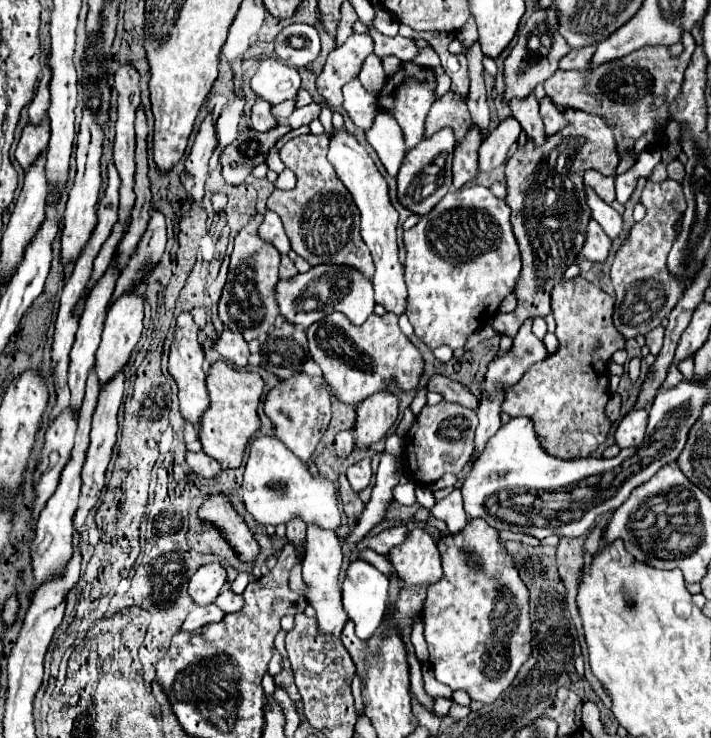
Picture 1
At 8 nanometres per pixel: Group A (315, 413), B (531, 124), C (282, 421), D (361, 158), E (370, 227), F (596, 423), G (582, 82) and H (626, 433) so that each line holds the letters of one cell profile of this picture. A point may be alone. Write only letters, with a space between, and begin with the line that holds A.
A C
B
D E
F
G
H

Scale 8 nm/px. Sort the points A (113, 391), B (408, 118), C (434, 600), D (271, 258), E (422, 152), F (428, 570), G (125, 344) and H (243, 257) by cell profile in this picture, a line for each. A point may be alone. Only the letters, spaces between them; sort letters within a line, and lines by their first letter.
A
B
C
D H
E
F
G

